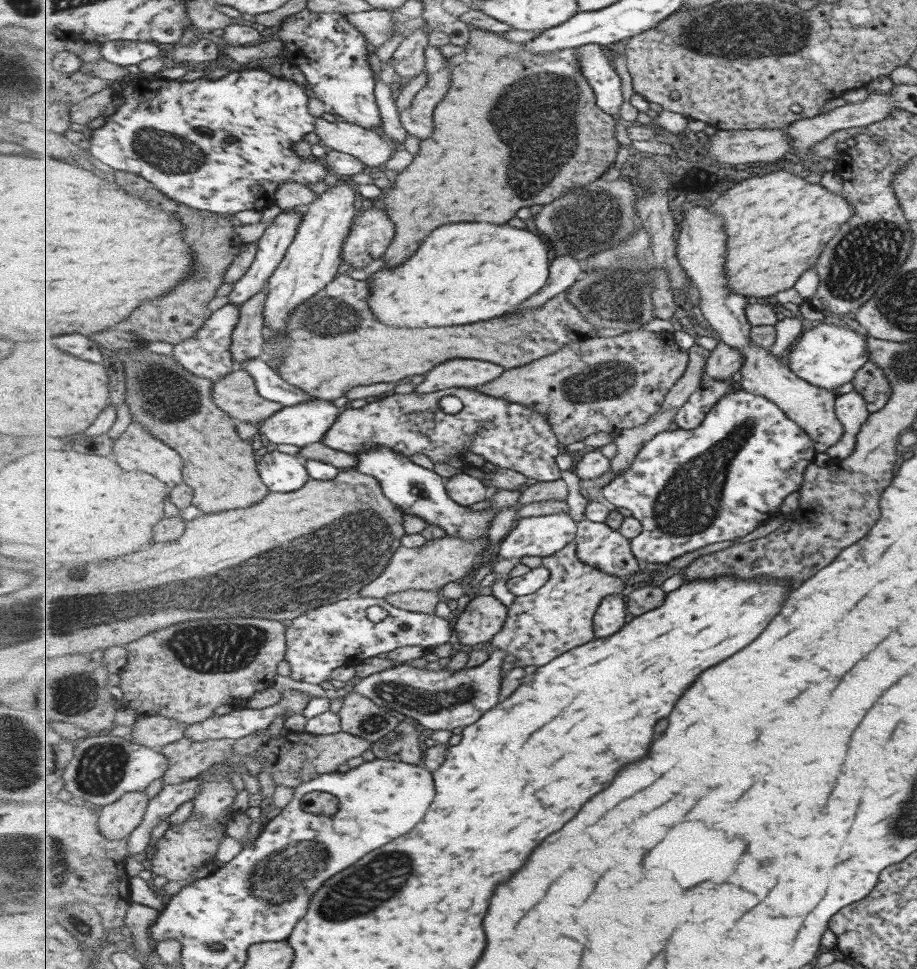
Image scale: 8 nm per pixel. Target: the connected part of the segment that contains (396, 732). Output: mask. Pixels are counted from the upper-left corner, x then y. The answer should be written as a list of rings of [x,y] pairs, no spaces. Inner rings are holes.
[[[401,722],[383,739],[374,744],[372,752],[375,758],[401,760],[409,764],[423,763],[425,748],[421,732],[409,722]]]

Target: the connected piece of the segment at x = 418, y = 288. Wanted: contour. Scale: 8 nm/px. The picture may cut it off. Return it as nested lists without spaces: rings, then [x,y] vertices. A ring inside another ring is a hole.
[[[461,222],[447,224],[431,232],[423,242],[423,248],[407,260],[401,268],[380,269],[374,276],[369,276],[371,290],[370,305],[373,313],[391,326],[457,326],[473,324],[481,320],[491,320],[503,316],[535,296],[549,280],[551,258],[549,244],[541,236],[513,228],[513,226],[495,226],[487,222]]]

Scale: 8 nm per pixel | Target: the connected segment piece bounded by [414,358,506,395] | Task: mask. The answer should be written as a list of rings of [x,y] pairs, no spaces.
[[[467,358],[451,360],[435,368],[435,372],[429,372],[425,380],[415,386],[414,392],[424,395],[455,386],[475,389],[497,380],[503,372],[506,372],[504,366],[491,361]]]

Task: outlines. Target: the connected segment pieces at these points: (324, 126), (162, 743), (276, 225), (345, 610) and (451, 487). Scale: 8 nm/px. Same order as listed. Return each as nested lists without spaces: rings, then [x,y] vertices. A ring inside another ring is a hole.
[[[332,116],[315,117],[315,124],[319,143],[331,150],[351,154],[370,167],[385,164],[392,154],[402,149],[399,141],[347,120]]]
[[[142,716],[132,726],[127,738],[148,748],[160,749],[185,737],[189,724],[167,716]]]
[[[293,208],[291,210],[302,211],[301,213],[281,213],[274,219],[273,225],[265,230],[263,236],[257,241],[258,252],[256,254],[256,260],[253,262],[251,269],[244,274],[239,281],[233,284],[233,289],[228,295],[229,302],[235,304],[235,306],[241,307],[247,300],[251,300],[255,294],[259,294],[263,288],[268,284],[269,278],[276,273],[277,268],[281,265],[281,262],[285,259],[291,243],[294,242],[296,235],[298,234],[297,223],[299,219],[303,219],[305,208]]]
[[[355,596],[327,606],[305,612],[292,625],[287,627],[286,661],[293,673],[290,678],[310,684],[323,684],[329,680],[331,672],[339,666],[356,667],[366,659],[393,652],[404,646],[421,646],[428,651],[439,645],[447,644],[453,638],[454,624],[459,614],[452,613],[446,618],[422,612],[406,611],[382,598]],[[380,606],[388,614],[383,620],[375,623],[367,618],[367,608]]]
[[[466,473],[452,476],[446,480],[447,494],[463,506],[477,504],[489,497],[489,487],[479,478]]]

